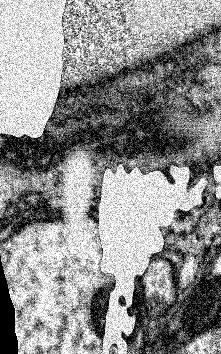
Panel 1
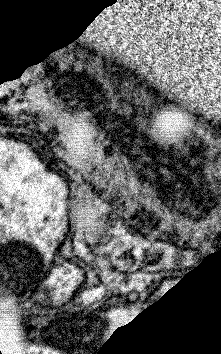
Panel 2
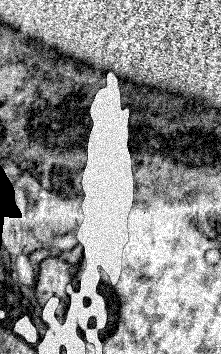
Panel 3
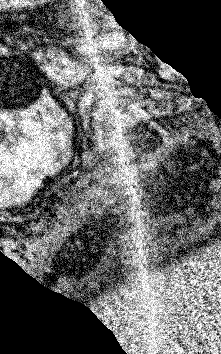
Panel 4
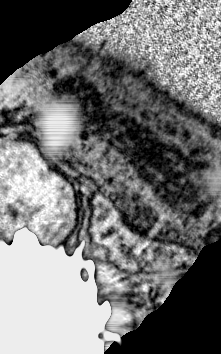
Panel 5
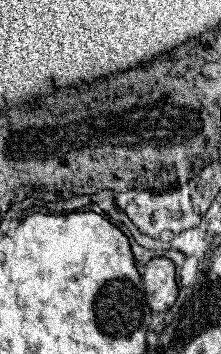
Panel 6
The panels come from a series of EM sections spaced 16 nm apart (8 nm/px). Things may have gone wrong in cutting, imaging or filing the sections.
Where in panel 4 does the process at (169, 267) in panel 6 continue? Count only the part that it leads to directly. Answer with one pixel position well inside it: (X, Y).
(56, 64)

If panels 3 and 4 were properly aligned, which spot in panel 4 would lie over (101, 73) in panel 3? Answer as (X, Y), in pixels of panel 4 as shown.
(202, 240)

